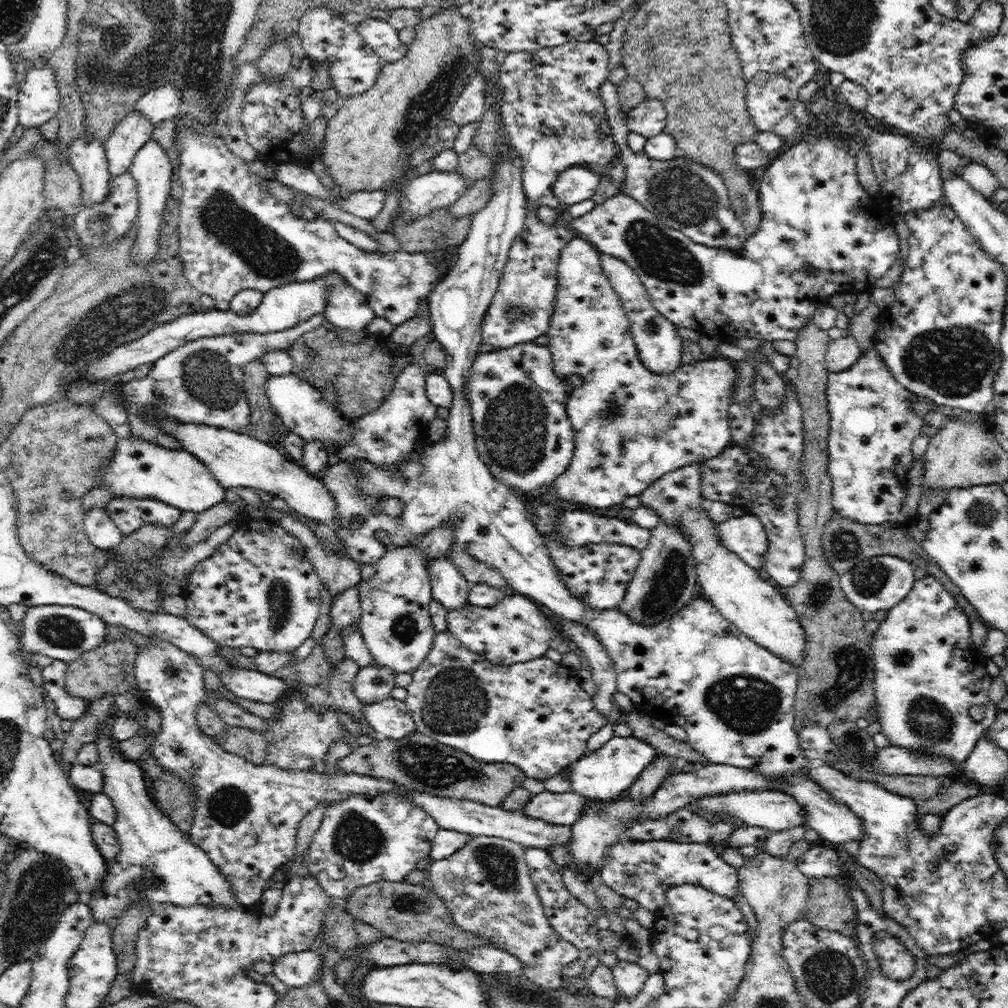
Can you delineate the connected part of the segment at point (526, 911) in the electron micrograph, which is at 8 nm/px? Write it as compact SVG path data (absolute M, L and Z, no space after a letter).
M469 835L468 842L460 851L449 858L431 861L429 867L432 889L444 900L446 910L450 911L457 926L520 959L520 962L524 963L520 974L534 984L550 990L565 986L564 976L561 974L562 967L576 960L579 950L571 942L560 938L548 923L539 894L531 879L531 872L525 862L525 848L505 838Z

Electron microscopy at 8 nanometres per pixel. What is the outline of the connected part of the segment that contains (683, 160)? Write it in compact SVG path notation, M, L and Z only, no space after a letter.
M606 79L600 85L599 93L618 147L619 157L624 162L626 178L620 190L652 211L654 216L670 228L682 231L696 244L742 250L749 236L735 215L722 176L716 174L710 167L686 157L656 160L648 157L644 151L633 152L626 143L629 128L619 102L619 88Z

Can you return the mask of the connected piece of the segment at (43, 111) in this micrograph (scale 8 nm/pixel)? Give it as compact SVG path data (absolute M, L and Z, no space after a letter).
M52 67L27 68L25 82L20 84L18 96L18 124L24 128L37 127L57 116L60 93Z

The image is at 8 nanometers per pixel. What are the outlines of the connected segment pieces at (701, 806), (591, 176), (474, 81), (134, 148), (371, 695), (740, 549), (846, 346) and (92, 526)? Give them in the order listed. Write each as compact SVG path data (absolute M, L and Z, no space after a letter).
M764 790L764 792L728 792L728 794L720 794L720 796L708 796L704 800L698 800L696 807L693 809L708 811L712 815L719 813L727 813L732 817L736 817L741 824L761 827L772 832L780 832L790 828L796 828L800 824L805 824L806 813L800 802L796 801L790 795L775 790Z
M574 165L560 173L558 180L553 184L553 191L564 206L571 206L590 199L597 191L600 179L598 173Z
M478 73L470 78L464 90L460 92L454 107L451 109L451 119L456 126L464 126L480 120L486 104L486 85L484 75Z
M136 110L120 120L103 144L111 178L129 172L136 152L152 139L153 130L154 124Z
M364 666L356 672L352 689L363 705L380 702L391 697L396 675L388 667Z
M754 515L732 517L718 524L720 542L738 555L748 566L762 569L767 557L768 537Z
M843 334L843 337L834 340L828 346L825 355L825 364L829 373L844 372L856 364L861 355L855 337Z
M91 508L85 512L84 530L91 543L102 550L113 549L122 542L125 534L120 532L117 524L105 513L105 509Z

